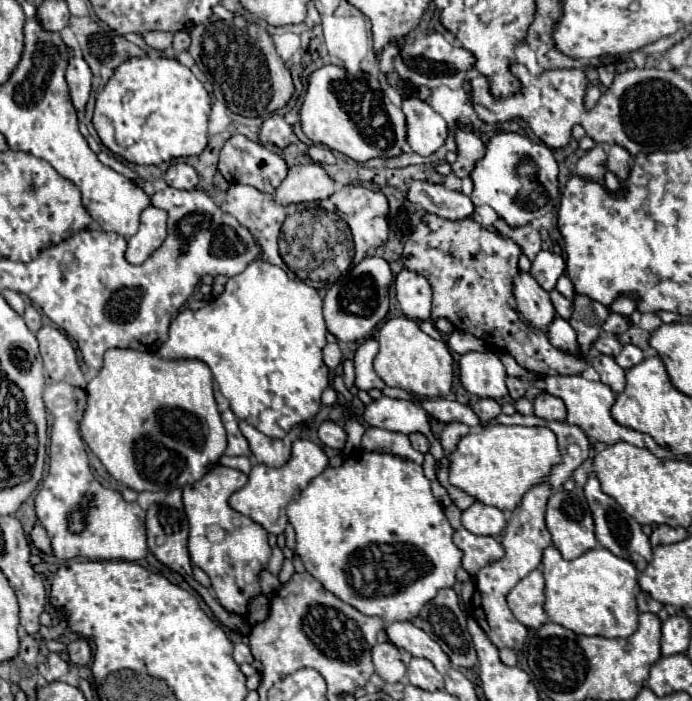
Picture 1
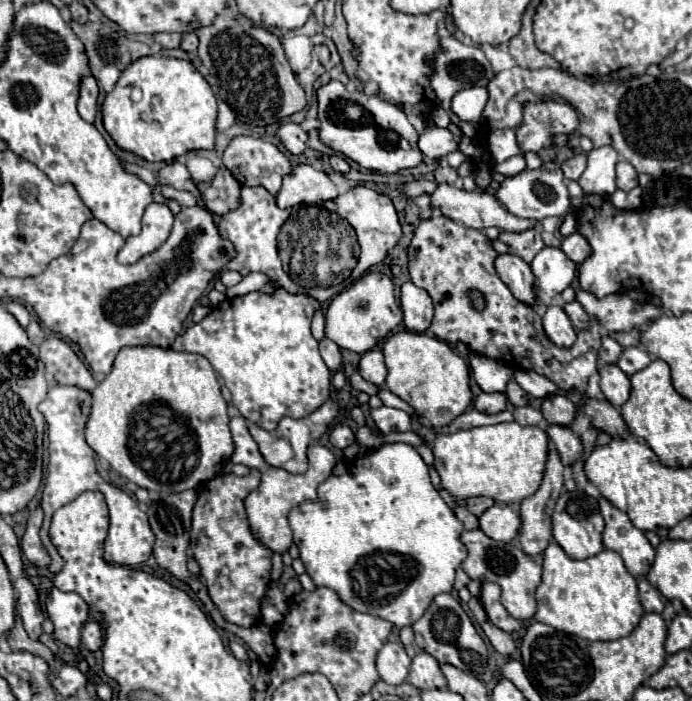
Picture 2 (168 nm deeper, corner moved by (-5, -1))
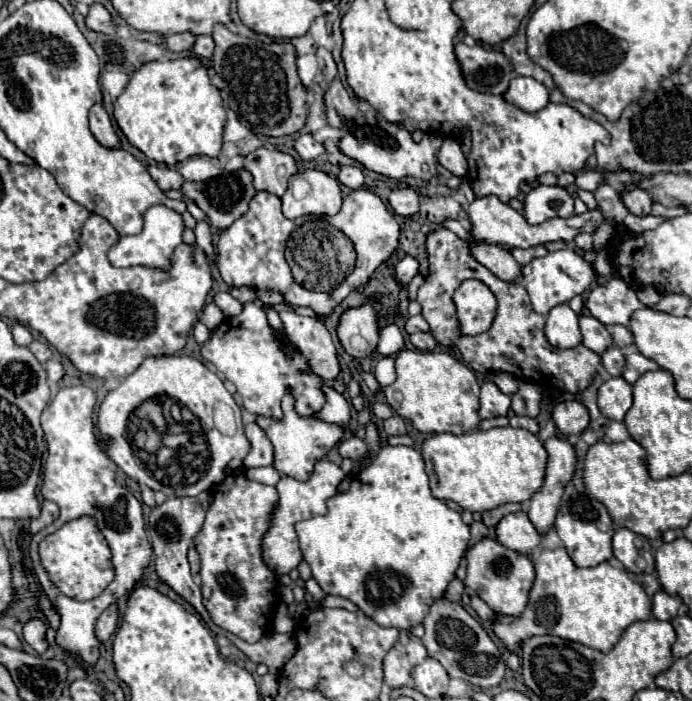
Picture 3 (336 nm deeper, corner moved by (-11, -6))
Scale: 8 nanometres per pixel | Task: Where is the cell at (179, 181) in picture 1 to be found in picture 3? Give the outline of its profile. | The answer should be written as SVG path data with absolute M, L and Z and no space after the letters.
M151 166L151 174L163 192L165 190L179 190L181 184L185 182L185 178L177 170L171 170L167 166Z

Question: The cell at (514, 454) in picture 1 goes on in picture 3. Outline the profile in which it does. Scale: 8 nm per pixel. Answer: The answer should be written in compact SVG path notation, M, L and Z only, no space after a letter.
M491 428L491 430L473 430L465 434L435 434L421 444L421 454L427 462L427 474L431 492L439 500L453 500L465 510L485 512L497 508L505 502L527 502L543 484L547 450L543 442L523 428Z

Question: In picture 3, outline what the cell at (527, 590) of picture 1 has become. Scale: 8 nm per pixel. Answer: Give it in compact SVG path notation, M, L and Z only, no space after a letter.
M481 538L477 544L473 544L467 550L465 558L467 558L465 586L473 588L495 612L501 612L513 618L521 616L535 582L535 566L529 560L529 556L499 544L495 538Z

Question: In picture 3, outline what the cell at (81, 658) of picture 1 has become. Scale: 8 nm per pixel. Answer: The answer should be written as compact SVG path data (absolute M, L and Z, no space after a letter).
M113 604L113 606L109 606L109 608L99 616L99 620L97 620L97 624L95 624L95 634L97 634L97 638L99 638L101 642L105 642L105 640L109 640L109 636L115 632L115 628L117 628L117 606Z

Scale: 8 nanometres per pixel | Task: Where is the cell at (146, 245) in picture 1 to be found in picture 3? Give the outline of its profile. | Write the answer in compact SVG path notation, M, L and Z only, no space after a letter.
M151 206L143 214L143 232L137 236L121 236L119 244L109 250L109 260L113 266L127 268L127 266L151 266L151 268L169 268L169 258L171 252L181 244L181 234L183 234L183 218L175 210L167 206Z

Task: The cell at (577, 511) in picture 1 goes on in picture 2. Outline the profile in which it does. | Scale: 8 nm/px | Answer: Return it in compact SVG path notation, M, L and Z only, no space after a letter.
M563 491L561 497L557 499L555 511L553 511L553 539L565 549L565 553L571 559L589 559L603 551L601 543L601 533L603 533L603 517L599 513L599 503L597 499L589 497L583 491Z

